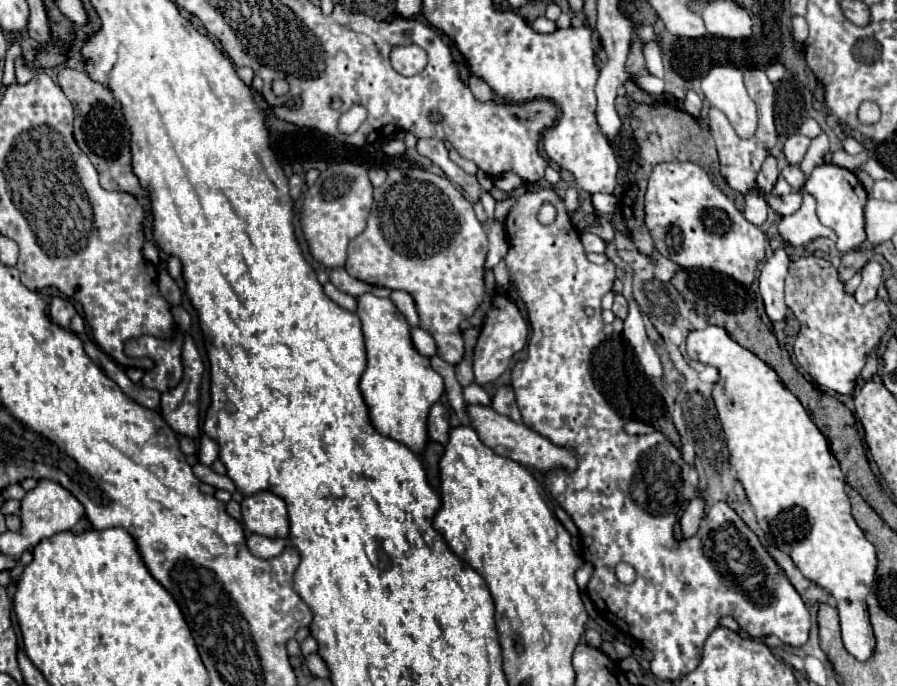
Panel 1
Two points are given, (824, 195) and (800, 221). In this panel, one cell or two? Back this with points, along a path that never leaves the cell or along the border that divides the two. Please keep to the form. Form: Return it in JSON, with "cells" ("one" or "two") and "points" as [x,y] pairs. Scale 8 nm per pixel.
{"cells":"two","points":[[802,195],[810,195],[810,197],[814,198],[817,218],[819,218],[823,226],[828,226],[837,233],[838,240],[834,245]]}

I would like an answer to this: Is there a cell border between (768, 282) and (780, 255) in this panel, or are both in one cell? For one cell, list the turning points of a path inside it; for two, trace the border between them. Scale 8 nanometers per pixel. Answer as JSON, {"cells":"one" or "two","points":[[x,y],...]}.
{"cells":"one","points":[[775,269]]}

